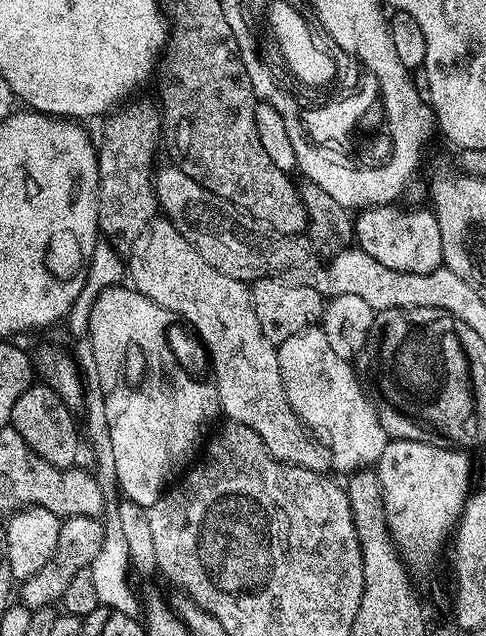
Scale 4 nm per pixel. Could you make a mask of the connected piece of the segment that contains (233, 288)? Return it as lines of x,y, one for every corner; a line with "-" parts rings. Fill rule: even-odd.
167,218
157,219
147,235
139,242
133,243
131,248
132,257
127,257
126,260
126,272
130,277
131,287
146,294
146,298
158,302
158,306
170,310
179,319
181,316
200,335
200,340
204,343
209,358
212,359
212,372
216,375
214,383
218,390
221,413
233,424
250,426
250,430
254,430
254,434
262,438
264,449
275,460
327,473
330,468
328,450
324,445
316,443
298,418
298,414
294,414
286,398
278,366
277,345
265,340
262,326
258,326
258,314
254,314
252,309
251,287
243,280
223,276
218,270
214,270
214,266
210,266
200,257
198,250
194,250
189,240
182,238
180,231

